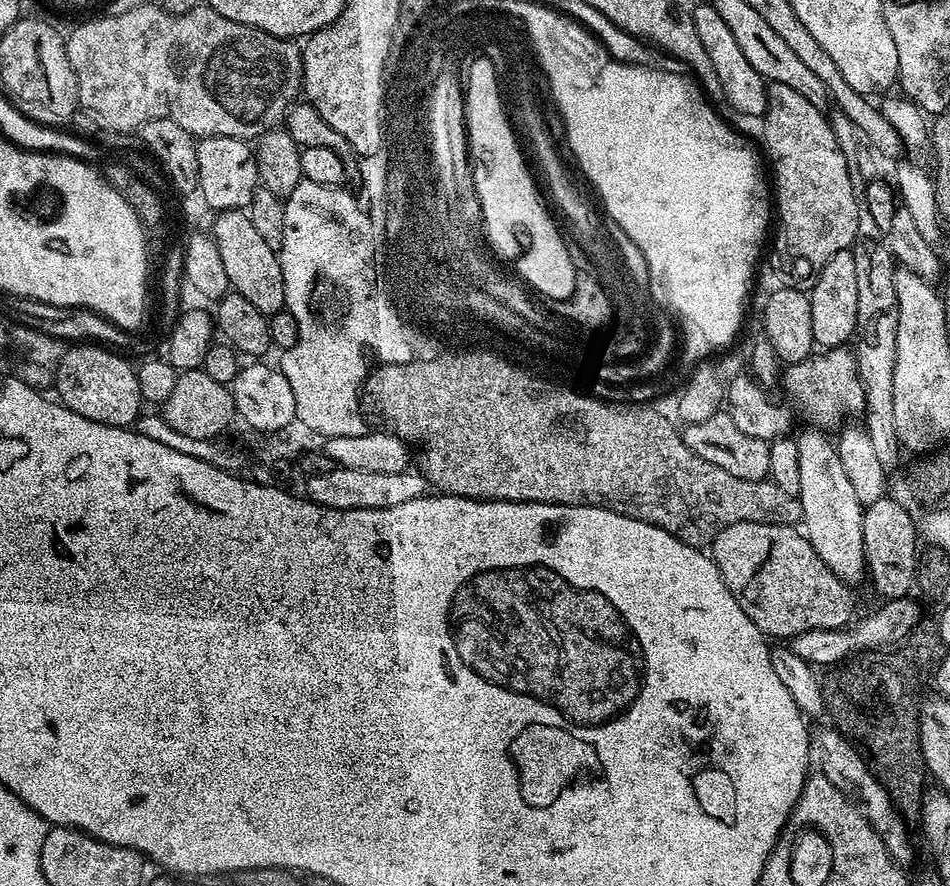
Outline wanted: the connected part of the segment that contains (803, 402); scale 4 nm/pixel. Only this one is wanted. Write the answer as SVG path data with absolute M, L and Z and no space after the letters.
M847 347L830 348L819 354L813 354L797 364L787 365L782 372L782 384L784 380L789 398L808 419L809 425L820 430L829 430L847 412L860 414L865 411L864 388L857 372L856 357Z

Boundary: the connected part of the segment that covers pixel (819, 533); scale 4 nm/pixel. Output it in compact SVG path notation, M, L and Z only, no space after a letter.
M805 427L801 436L795 437L798 446L798 471L802 477L800 487L800 515L802 517L802 531L814 546L818 558L826 562L828 569L849 586L856 586L860 579L866 576L866 561L864 559L864 509L865 505L858 502L846 469L842 467L842 458L838 454L835 443L827 440L823 431L815 427Z

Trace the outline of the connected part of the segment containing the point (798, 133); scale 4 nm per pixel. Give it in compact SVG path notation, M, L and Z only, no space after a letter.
M769 83L767 89L768 108L762 117L762 123L764 123L764 148L768 151L769 162L772 163L773 177L771 176L771 179L774 181L774 212L775 215L776 212L780 215L780 237L777 238L776 249L772 252L772 268L776 271L777 278L780 279L777 281L783 287L811 293L814 282L818 282L818 278L822 274L822 266L826 266L826 262L830 262L830 258L834 258L834 254L847 252L852 248L858 234L859 212L862 204L850 184L846 158L843 157L842 150L839 149L838 140L834 136L834 130L831 129L829 117L825 115L821 108L814 106L814 102L810 102L805 96L798 94L798 90L790 90L790 86Z

